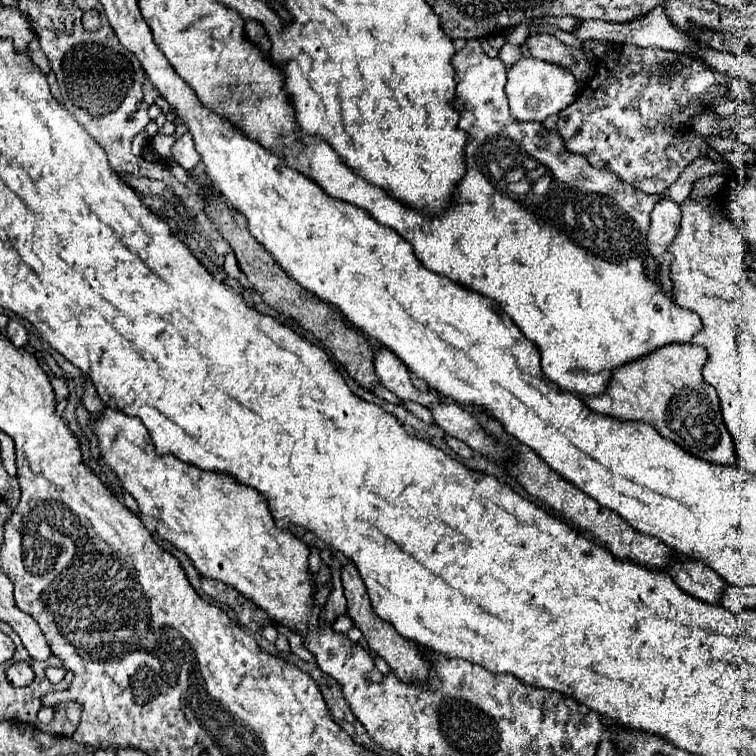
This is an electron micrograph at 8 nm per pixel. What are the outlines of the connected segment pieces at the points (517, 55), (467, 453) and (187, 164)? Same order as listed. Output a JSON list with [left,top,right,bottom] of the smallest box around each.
[[498,42,522,68],[444,436,472,458],[172,134,200,170]]

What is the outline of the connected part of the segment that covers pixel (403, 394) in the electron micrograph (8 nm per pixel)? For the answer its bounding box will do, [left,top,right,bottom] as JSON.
[374,348,440,406]

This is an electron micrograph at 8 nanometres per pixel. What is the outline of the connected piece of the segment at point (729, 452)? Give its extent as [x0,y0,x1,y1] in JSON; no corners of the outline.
[582,344,734,466]

